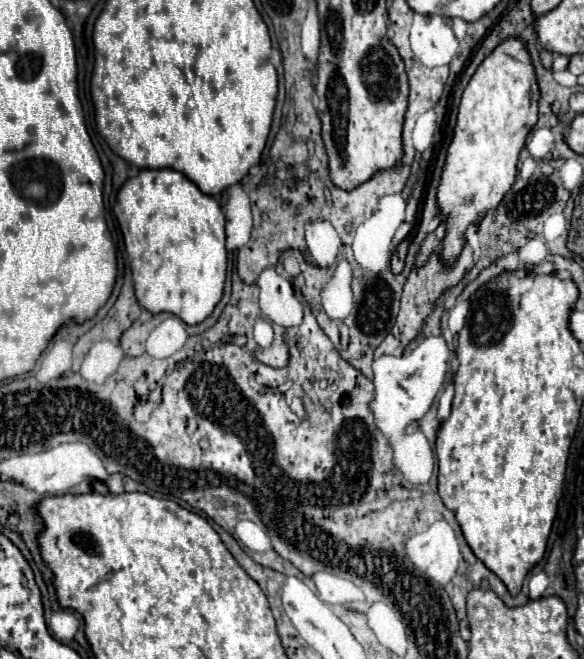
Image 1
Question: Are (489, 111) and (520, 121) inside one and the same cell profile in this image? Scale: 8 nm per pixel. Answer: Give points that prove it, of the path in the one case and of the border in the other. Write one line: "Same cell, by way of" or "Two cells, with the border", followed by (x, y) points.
Same cell, by way of (515, 111)

